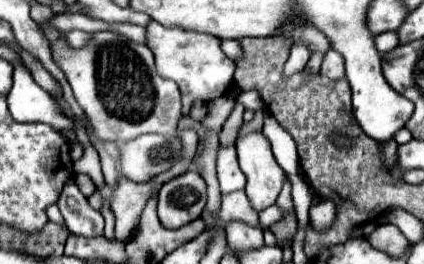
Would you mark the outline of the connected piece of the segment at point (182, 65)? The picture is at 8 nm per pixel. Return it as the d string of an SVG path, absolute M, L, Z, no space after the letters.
M150 22L146 26L146 44L154 52L156 68L162 78L176 80L182 92L182 114L188 116L190 108L196 100L212 102L214 98L226 96L234 86L234 70L236 64L222 52L220 40L210 34L198 34L182 28L164 28L158 22Z

